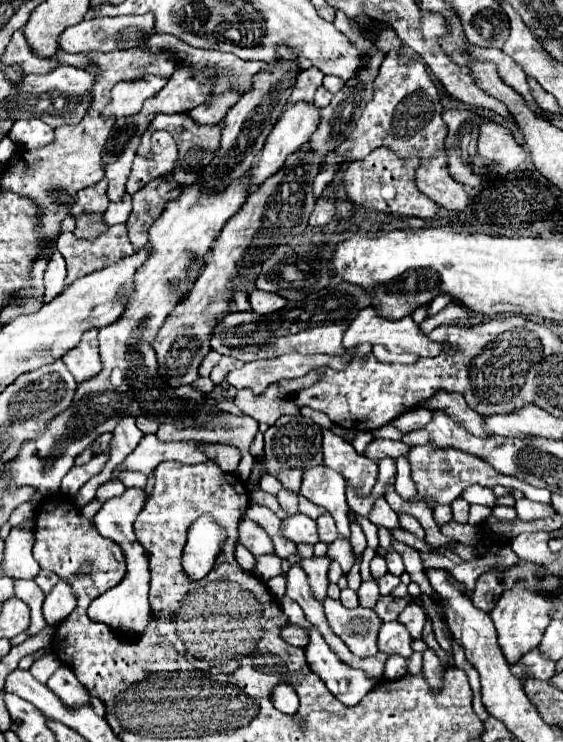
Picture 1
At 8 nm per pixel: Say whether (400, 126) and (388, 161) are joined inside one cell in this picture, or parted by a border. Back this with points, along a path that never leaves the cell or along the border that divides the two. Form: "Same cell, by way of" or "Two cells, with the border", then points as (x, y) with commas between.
Two cells, with the border (391, 149), (401, 159), (419, 158), (419, 167), (415, 171), (416, 186), (418, 190), (422, 191), (422, 194), (431, 198), (441, 208)

